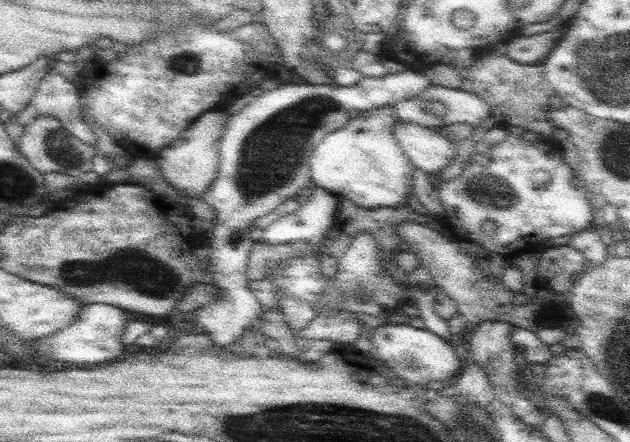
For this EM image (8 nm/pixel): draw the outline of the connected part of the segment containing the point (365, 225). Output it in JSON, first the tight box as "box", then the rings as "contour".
{"box":[316,197,429,286],"contour":[[[337,197],[337,200],[339,201],[338,220],[335,220],[335,223],[326,234],[326,237],[322,240],[320,249],[317,250],[316,257],[320,258],[321,256],[329,254],[340,259],[344,254],[346,254],[357,234],[368,232],[380,242],[380,256],[388,263],[389,274],[391,274],[393,278],[397,278],[397,280],[405,286],[405,284],[407,284],[405,271],[401,270],[401,267],[395,266],[395,264],[389,262],[392,254],[397,254],[407,250],[405,246],[406,242],[400,238],[396,228],[401,221],[417,221],[421,224],[427,224],[429,218],[425,218],[425,216],[421,216],[421,214],[415,212],[407,202],[403,206],[398,206],[397,208],[381,206],[379,208],[371,209],[356,205],[353,201],[347,198]]]}

